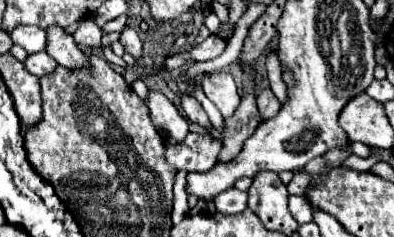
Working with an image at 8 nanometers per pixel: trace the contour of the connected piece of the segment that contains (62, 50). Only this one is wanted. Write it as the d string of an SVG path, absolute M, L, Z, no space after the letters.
M48 28L48 48L46 52L64 68L82 70L90 62L82 50L78 50L72 36L68 36L62 28Z

